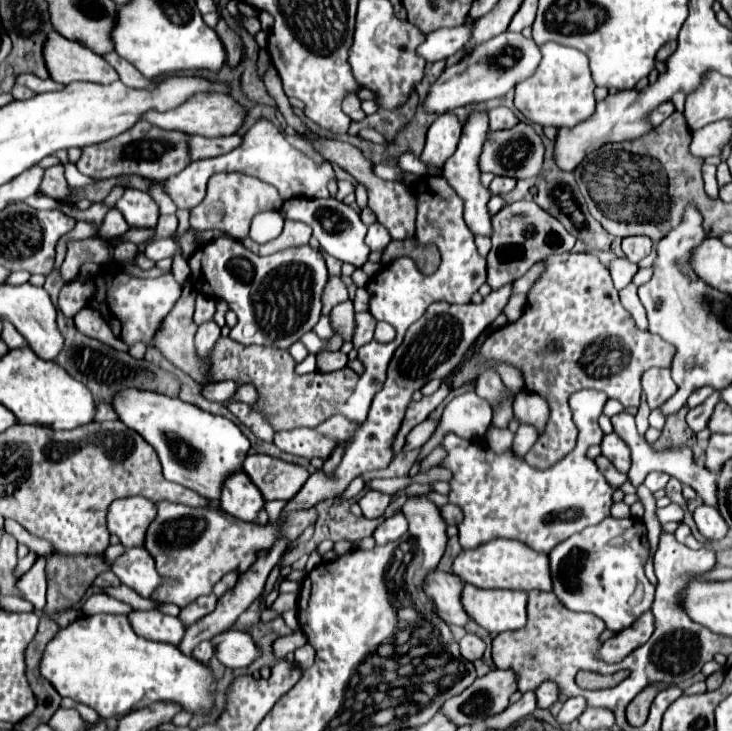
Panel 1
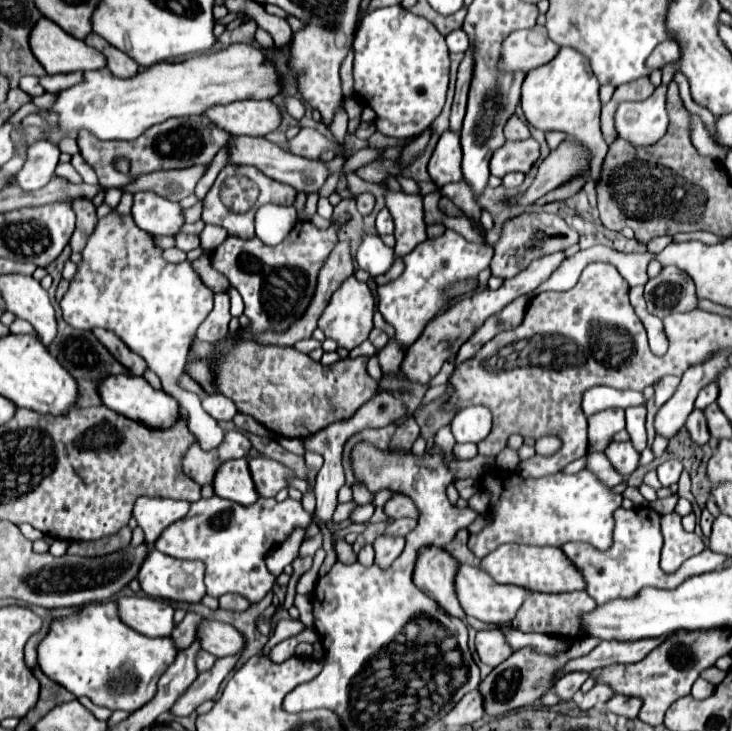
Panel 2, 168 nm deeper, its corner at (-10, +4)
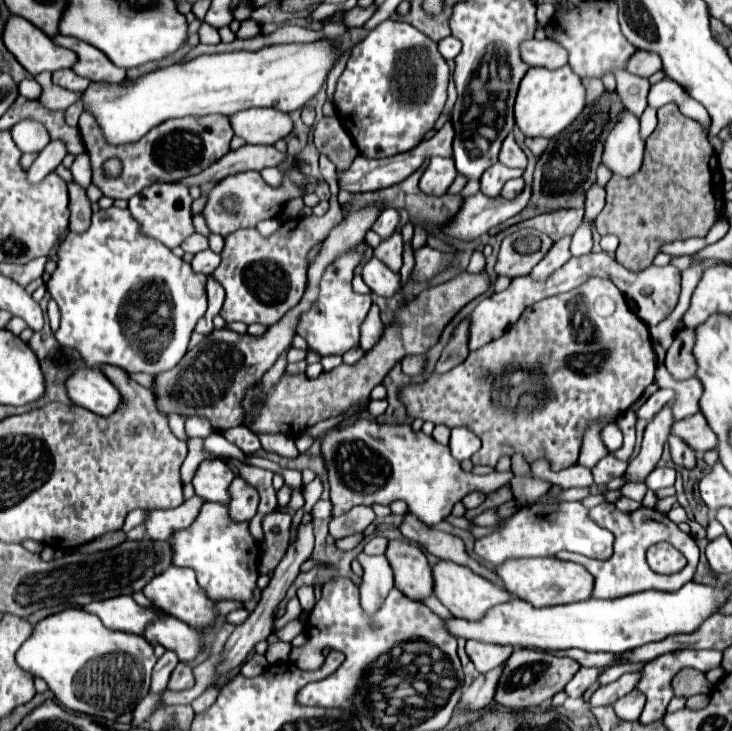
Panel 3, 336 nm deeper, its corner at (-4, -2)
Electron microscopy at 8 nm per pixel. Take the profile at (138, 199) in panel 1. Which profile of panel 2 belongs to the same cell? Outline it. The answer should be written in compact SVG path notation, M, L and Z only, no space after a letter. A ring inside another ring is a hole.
M137 192L133 202L135 224L153 236L175 236L185 224L179 202L157 196L155 192Z

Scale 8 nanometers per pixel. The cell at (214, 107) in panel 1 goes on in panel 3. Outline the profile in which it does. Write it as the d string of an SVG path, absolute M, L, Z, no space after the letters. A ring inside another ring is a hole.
M249 108L229 116L235 136L247 144L275 144L293 130L289 114L271 108Z

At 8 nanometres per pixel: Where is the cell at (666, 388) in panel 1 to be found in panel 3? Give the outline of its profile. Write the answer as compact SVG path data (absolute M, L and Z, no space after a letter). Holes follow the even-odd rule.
M657 390L639 410L637 410L637 416L639 418L645 418L645 420L651 420L669 400L673 400L675 392L673 390Z

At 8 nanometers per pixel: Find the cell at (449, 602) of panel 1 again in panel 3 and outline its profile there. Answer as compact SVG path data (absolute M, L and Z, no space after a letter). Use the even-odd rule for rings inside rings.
M391 540L385 556L395 572L395 586L411 600L425 600L433 596L433 572L427 556L417 544Z

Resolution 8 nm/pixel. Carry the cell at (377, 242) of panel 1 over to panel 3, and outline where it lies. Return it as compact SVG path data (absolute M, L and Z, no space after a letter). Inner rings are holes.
M385 208L381 212L381 216L375 220L373 224L373 232L377 232L381 238L389 238L395 230L397 230L397 224L399 224L399 214L395 208Z

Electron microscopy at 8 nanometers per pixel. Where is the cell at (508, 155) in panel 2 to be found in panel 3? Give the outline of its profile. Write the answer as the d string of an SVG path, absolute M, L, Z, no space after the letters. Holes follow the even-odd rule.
M495 162L481 176L481 192L487 196L497 196L507 180L519 178L521 174L523 174L523 170L519 170L519 168L509 168L509 166L503 166L501 162Z

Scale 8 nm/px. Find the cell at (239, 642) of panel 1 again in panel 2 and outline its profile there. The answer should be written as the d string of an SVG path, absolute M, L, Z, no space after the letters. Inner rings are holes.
M219 620L199 622L199 634L195 638L201 650L207 650L217 658L237 654L245 648L245 638L233 626Z

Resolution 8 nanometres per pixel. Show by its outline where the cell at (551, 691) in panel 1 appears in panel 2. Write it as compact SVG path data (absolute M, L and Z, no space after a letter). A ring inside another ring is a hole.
M571 672L559 678L559 682L555 684L555 692L561 700L571 700L573 694L581 688L581 684L589 678L587 672Z

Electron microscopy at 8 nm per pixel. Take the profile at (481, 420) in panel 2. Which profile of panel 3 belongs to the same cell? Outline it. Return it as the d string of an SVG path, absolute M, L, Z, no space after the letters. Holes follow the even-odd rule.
M461 426L461 428L453 428L451 430L451 442L449 442L451 454L455 460L465 460L471 458L479 448L481 448L481 440L477 438L477 434L473 434L469 428Z

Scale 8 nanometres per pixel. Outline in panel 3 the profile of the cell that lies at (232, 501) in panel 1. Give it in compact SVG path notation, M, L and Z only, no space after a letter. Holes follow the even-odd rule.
M205 460L205 464L197 468L193 478L195 494L203 500L229 504L231 500L229 486L233 478L235 478L233 470L223 460Z

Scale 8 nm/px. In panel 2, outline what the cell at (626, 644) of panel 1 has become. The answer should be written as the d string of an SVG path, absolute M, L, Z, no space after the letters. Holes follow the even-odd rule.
M647 638L647 640L635 640L635 642L601 642L597 648L593 648L587 656L581 656L577 660L571 660L559 674L569 674L573 670L591 672L597 668L607 668L613 664L631 664L643 660L651 650L655 650L659 644L663 644L665 638Z

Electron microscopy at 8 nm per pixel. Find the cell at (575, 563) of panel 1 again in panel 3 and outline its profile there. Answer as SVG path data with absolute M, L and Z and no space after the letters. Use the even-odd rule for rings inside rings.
M599 504L595 508L591 508L593 520L597 520L597 524L601 524L603 528L607 528L609 532L613 532L615 536L615 552L609 560L593 560L581 554L571 554L571 552L559 552L557 558L559 560L571 560L577 562L581 566L585 566L593 578L595 578L595 586L593 586L593 598L621 598L627 594L635 594L635 592L643 592L649 588L657 588L657 590L665 590L665 592L675 592L677 588L681 588L685 582L693 580L695 570L699 562L699 547L696 539L690 534L681 532L677 528L675 522L671 522L665 514L661 514L655 508L639 508L635 512L619 512L615 508L615 504ZM657 542L671 542L675 548L679 548L679 552L687 558L687 566L675 574L657 574L649 568L647 564L647 548L657 544Z

